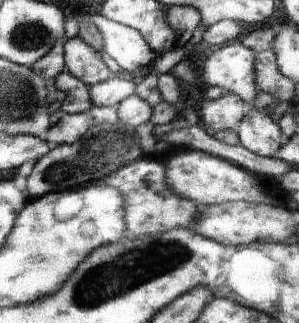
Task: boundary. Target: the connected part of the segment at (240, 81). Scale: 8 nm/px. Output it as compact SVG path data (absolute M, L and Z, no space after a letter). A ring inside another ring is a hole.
M241 43L219 47L205 63L203 87L219 86L242 97L253 107L256 96L255 55Z

